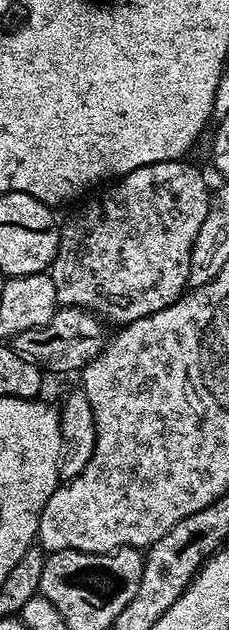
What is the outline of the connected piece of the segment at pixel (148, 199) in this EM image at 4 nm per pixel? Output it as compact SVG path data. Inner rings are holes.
M180 159L178 161L149 163L145 167L137 167L137 171L129 171L114 183L108 184L104 188L108 188L104 193L96 192L94 195L91 195L96 195L96 197L88 196L82 202L84 205L80 209L73 210L64 221L62 218L61 224L58 226L59 246L57 247L57 255L53 259L49 270L53 279L53 287L57 287L57 299L60 306L85 309L112 326L115 324L115 327L122 327L129 324L130 321L148 317L165 307L169 307L183 296L188 288L187 280L189 279L193 243L197 239L197 231L201 231L201 223L205 223L205 215L209 215L209 207L213 200L212 190L207 190L206 179L189 162L190 160Z

